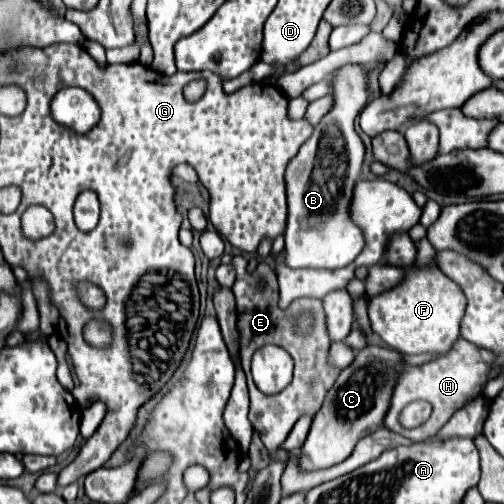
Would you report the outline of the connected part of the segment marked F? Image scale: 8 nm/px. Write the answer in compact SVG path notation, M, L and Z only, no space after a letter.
M412 264L404 268L404 280L384 294L368 300L368 318L374 334L402 354L448 352L460 336L460 322L466 310L466 296L438 266Z

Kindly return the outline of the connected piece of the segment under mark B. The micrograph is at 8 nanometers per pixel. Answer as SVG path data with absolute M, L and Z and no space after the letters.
M344 66L334 72L330 80L330 94L334 98L332 108L314 126L312 136L300 146L298 154L288 162L284 180L288 196L288 226L286 226L286 264L290 268L342 268L348 266L364 248L362 230L350 220L348 208L352 200L354 184L358 182L364 144L354 130L356 116L368 102L368 72L362 66Z

